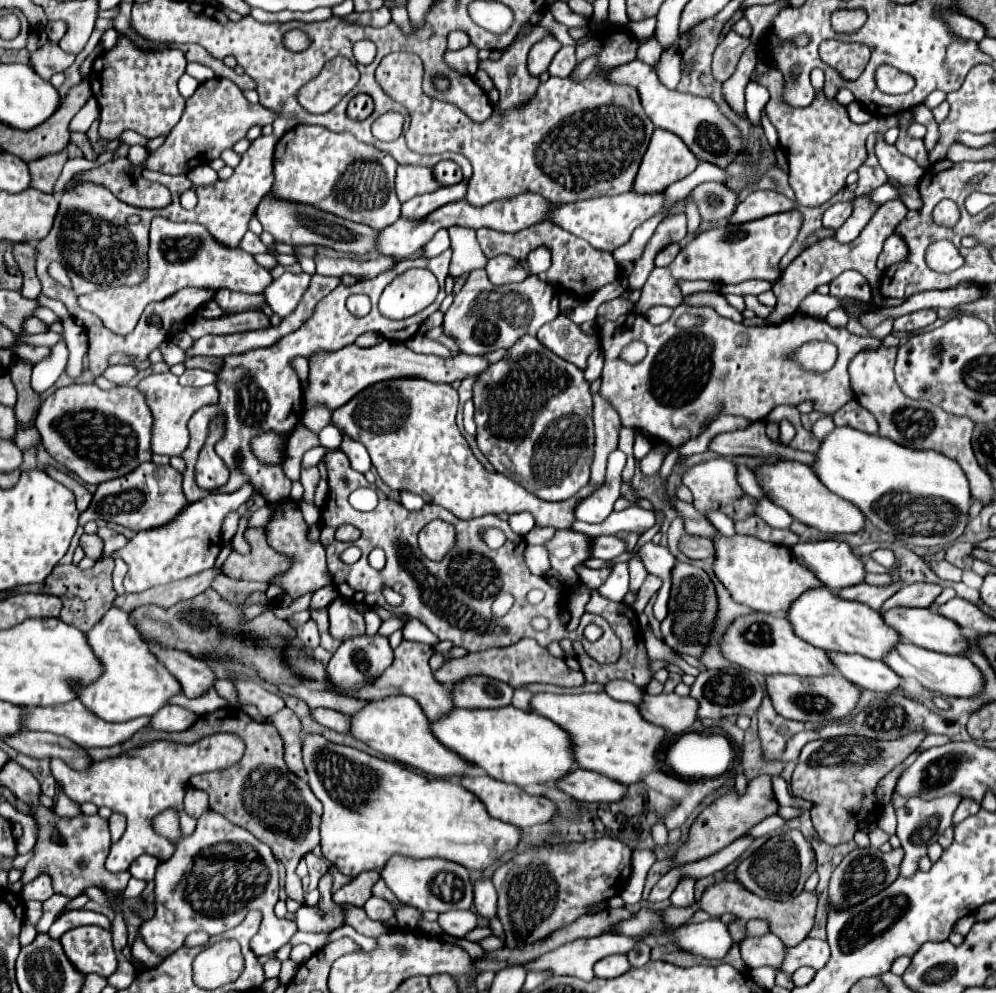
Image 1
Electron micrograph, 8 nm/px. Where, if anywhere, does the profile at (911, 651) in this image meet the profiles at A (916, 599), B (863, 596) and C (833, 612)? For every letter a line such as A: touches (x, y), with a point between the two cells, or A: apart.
A: apart
B: apart
C: touches (889, 649)

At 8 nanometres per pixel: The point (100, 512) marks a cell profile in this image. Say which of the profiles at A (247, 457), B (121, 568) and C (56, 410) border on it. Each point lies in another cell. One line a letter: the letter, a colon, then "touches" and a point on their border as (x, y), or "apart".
A: touches (182, 489)
B: apart
C: touches (126, 474)

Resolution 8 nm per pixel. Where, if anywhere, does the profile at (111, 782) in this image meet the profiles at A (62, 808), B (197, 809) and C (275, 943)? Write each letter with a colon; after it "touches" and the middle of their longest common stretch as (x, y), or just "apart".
A: touches (67, 795)
B: touches (184, 810)
C: touches (179, 830)

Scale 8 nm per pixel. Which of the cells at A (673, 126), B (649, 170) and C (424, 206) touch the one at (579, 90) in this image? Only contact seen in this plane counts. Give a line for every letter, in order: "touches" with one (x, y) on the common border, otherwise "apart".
A: touches (631, 86)
B: touches (642, 158)
C: touches (466, 190)

